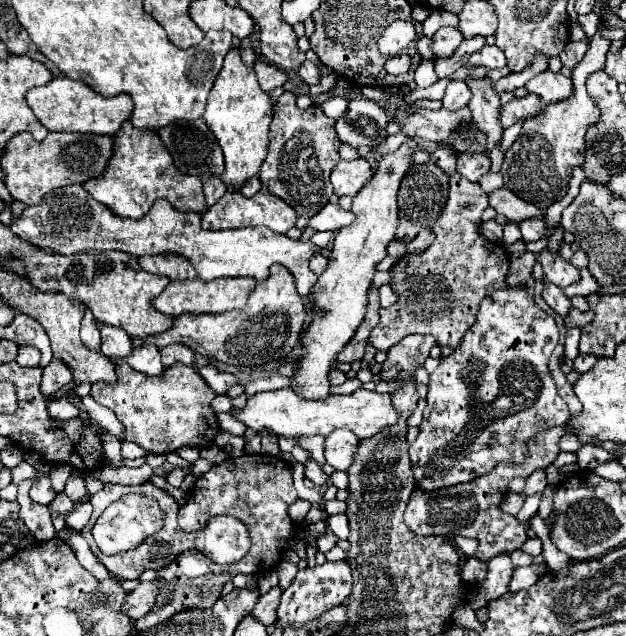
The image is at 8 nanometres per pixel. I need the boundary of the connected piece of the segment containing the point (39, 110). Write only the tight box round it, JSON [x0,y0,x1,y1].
[27,78,133,136]

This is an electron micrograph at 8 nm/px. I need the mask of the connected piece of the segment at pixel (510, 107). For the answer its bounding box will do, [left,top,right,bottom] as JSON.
[499,94,541,128]

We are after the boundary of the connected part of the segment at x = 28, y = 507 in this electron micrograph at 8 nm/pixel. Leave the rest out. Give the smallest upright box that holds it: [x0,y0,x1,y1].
[17,473,55,542]

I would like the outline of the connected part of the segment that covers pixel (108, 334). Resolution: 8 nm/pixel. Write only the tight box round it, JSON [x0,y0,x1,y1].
[101,326,133,358]

